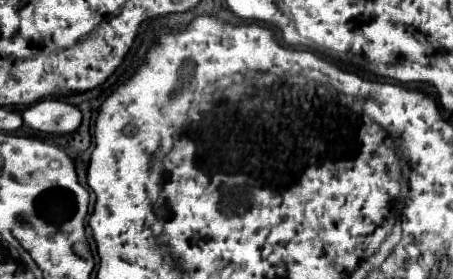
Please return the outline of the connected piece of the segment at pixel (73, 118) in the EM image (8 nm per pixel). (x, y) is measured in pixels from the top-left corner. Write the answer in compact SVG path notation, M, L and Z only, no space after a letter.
M44 99L44 101L30 105L22 113L22 119L34 131L68 135L80 127L82 113L74 105L68 105L64 101Z

